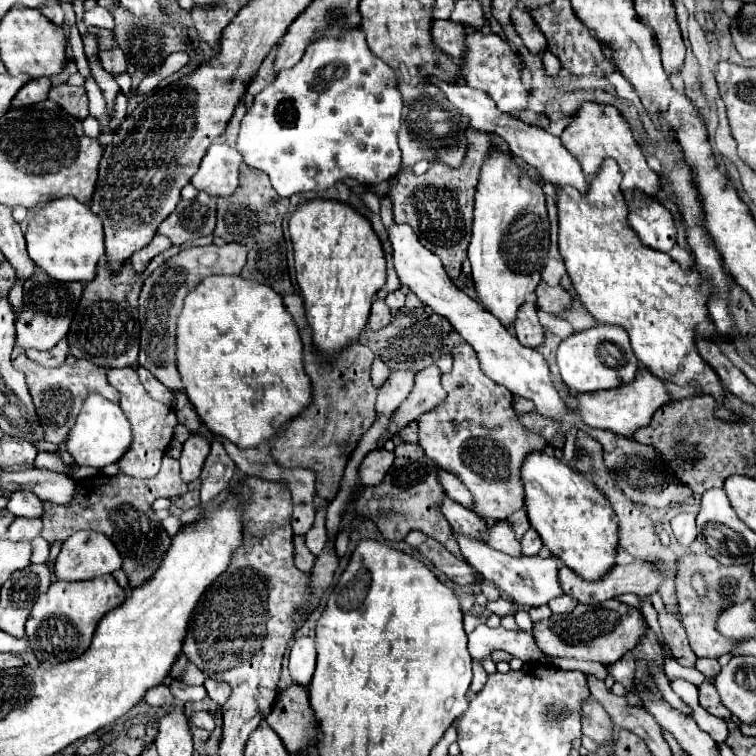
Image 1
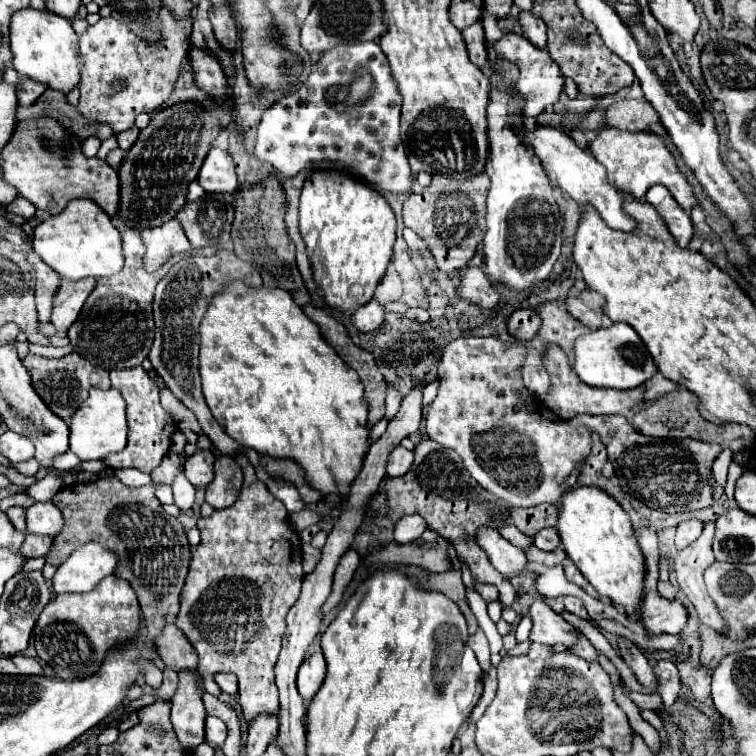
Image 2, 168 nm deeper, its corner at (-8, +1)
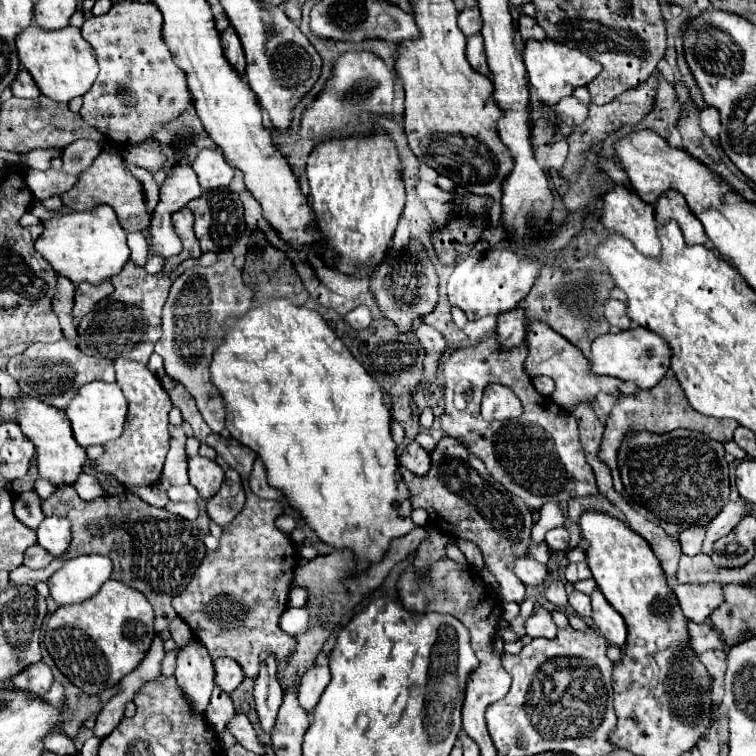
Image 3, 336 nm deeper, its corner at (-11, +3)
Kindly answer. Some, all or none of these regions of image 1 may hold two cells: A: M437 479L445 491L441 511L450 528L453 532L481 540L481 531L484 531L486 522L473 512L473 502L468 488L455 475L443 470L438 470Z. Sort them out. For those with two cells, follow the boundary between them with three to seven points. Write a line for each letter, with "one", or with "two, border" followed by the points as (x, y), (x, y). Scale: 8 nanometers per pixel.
A: two, border (445, 497), (449, 496), (471, 509)

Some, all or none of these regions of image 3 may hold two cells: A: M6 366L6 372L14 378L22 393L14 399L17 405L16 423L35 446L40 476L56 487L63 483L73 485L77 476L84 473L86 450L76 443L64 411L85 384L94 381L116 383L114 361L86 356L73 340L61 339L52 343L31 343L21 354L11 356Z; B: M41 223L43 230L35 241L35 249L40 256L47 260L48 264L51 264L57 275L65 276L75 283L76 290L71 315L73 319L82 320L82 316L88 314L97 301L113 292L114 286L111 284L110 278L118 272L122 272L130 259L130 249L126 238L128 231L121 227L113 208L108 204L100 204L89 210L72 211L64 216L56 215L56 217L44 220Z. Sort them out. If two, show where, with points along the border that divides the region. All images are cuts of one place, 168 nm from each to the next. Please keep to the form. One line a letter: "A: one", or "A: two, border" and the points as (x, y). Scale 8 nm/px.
A: two, border (22, 393), (34, 396), (48, 405), (53, 405), (63, 411)
B: two, border (109, 280), (104, 279), (96, 284), (89, 281), (80, 281), (76, 285)

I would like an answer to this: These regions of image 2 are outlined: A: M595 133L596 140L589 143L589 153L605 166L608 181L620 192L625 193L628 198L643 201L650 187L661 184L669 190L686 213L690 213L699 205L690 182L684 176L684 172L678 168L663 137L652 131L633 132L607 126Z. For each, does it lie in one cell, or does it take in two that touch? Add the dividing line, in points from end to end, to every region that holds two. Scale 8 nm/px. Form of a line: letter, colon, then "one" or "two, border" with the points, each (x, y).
A: one

